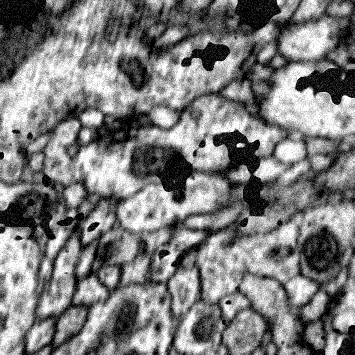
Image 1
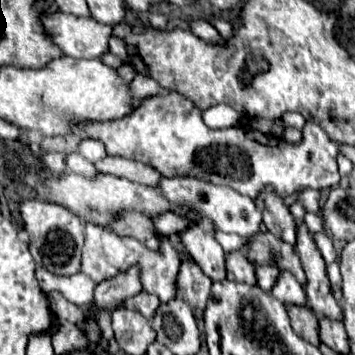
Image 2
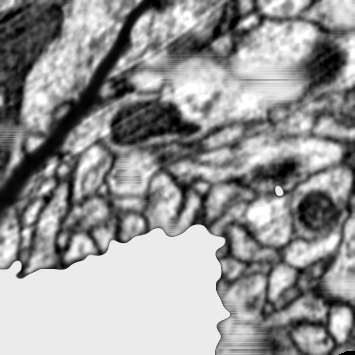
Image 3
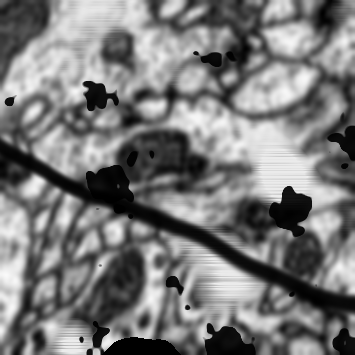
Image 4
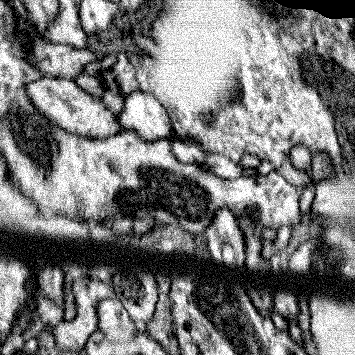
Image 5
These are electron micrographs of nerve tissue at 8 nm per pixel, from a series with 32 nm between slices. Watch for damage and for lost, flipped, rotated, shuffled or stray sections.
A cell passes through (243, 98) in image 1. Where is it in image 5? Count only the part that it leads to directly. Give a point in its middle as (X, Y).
(113, 101)

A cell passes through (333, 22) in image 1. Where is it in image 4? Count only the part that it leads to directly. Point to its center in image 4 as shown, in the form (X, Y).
(295, 40)

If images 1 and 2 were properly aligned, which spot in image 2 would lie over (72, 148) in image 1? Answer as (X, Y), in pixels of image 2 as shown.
(308, 151)

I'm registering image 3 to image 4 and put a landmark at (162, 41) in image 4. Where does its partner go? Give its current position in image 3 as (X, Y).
(153, 16)

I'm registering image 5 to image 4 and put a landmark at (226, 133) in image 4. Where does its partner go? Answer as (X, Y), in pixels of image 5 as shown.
(108, 163)

